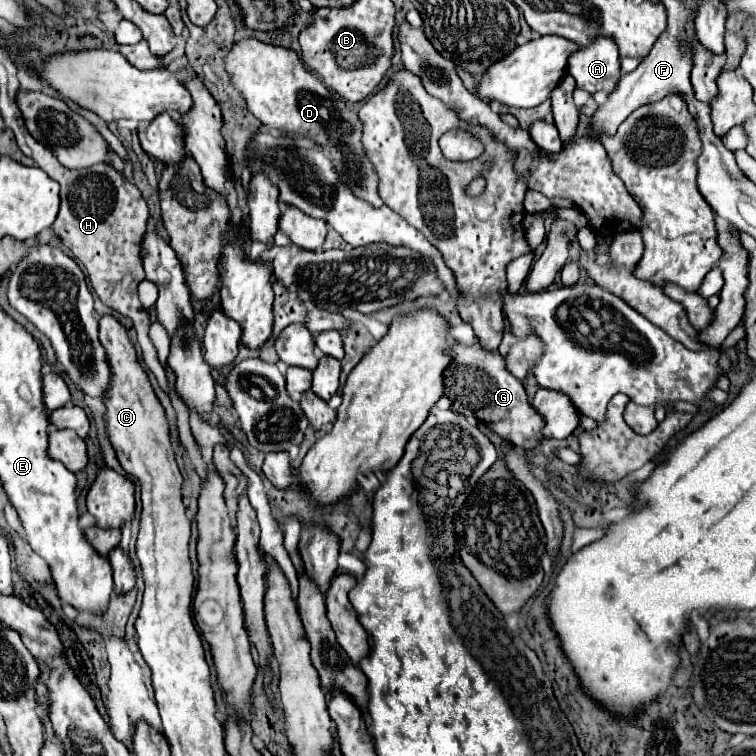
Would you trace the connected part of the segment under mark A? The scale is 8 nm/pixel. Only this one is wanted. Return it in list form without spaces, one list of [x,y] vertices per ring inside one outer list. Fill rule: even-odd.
[[[594,38],[588,46],[570,54],[568,74],[574,76],[578,88],[590,94],[598,90],[612,92],[620,78],[618,46],[614,46],[612,38]]]

